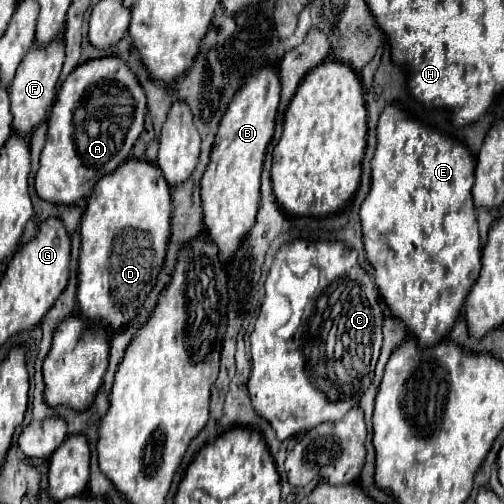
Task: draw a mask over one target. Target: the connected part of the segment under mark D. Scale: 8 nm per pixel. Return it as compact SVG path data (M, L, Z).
M126 160L116 168L116 172L98 180L80 224L82 248L78 260L78 304L84 318L114 332L136 316L136 310L150 294L164 264L166 244L170 238L170 208L170 186L160 168L148 160Z

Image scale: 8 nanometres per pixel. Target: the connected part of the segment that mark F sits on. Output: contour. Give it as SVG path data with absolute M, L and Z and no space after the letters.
M58 36L58 40L52 40L52 44L48 44L48 48L32 46L28 50L28 56L24 56L24 60L16 72L16 78L14 78L12 86L8 88L10 112L14 116L12 130L16 134L28 136L34 130L34 126L38 126L40 120L44 120L48 116L48 110L56 100L56 82L62 72L64 54L66 54L66 46L64 46L64 40Z

